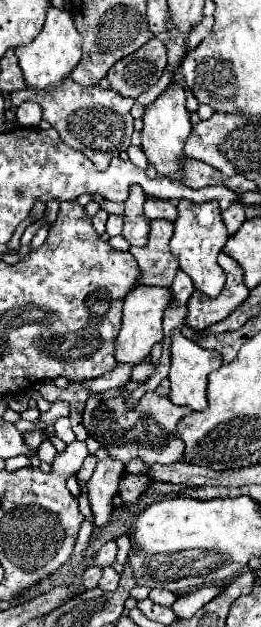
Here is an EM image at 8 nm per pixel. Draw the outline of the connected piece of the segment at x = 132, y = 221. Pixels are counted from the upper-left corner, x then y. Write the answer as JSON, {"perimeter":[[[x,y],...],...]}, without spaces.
{"perimeter":[[[130,186],[128,200],[124,202],[126,210],[124,210],[124,230],[122,230],[122,236],[130,242],[130,246],[146,246],[148,236],[150,236],[150,220],[144,216],[144,210],[142,210],[144,202],[146,202],[144,190],[140,186]]]}

